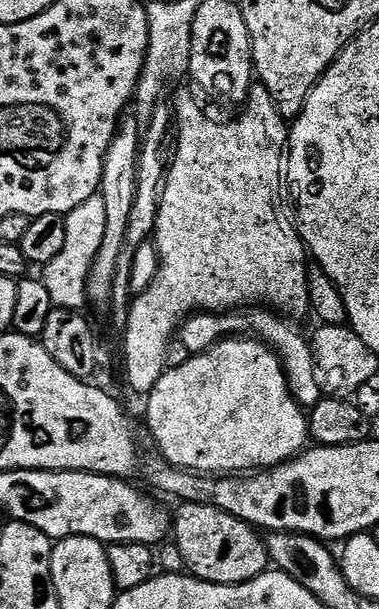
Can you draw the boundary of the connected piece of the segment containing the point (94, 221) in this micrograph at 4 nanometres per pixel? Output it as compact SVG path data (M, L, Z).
M95 194L83 205L65 216L67 225L67 238L63 249L55 256L55 261L44 264L43 282L47 285L47 293L51 293L54 307L81 311L84 303L90 302L87 293L87 277L91 273L91 265L103 245L103 233L106 232L106 206L102 195Z

